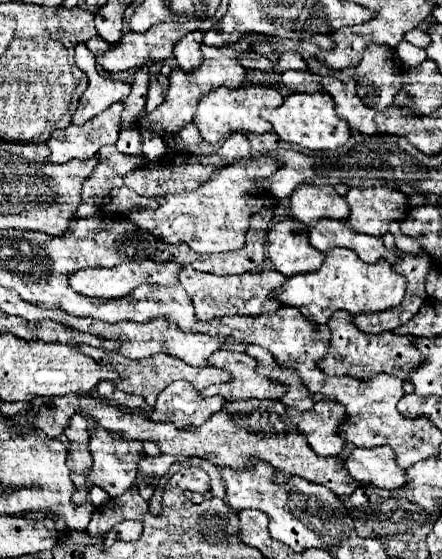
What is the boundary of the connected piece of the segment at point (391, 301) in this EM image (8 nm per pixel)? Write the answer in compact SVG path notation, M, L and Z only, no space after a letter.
M332 248L326 252L326 258L316 272L288 278L280 288L270 292L270 298L284 306L300 308L302 316L314 324L326 324L338 310L346 310L348 314L358 316L396 308L404 298L404 290L406 280L402 280L402 274L392 270L390 264L366 264L358 258L356 252L346 248Z

